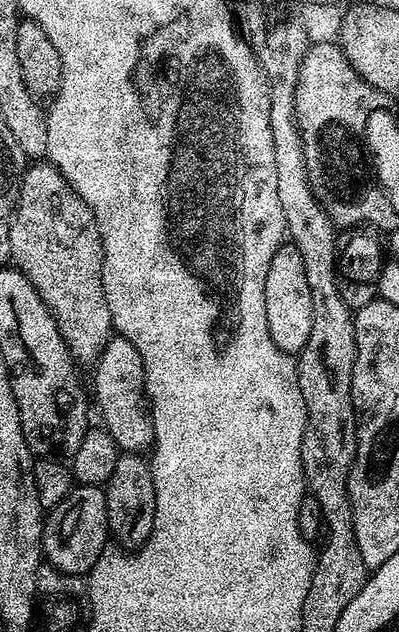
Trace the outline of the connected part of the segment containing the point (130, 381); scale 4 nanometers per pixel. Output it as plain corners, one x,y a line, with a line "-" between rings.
111,335
98,363
93,365
92,372
92,396
96,404
98,399
98,404
102,407
101,423
106,431
112,434
123,453
145,453
154,442
154,422
150,419
150,405
146,399
144,362
140,358
140,350
136,350
136,346
132,346
132,342
128,342
123,336

